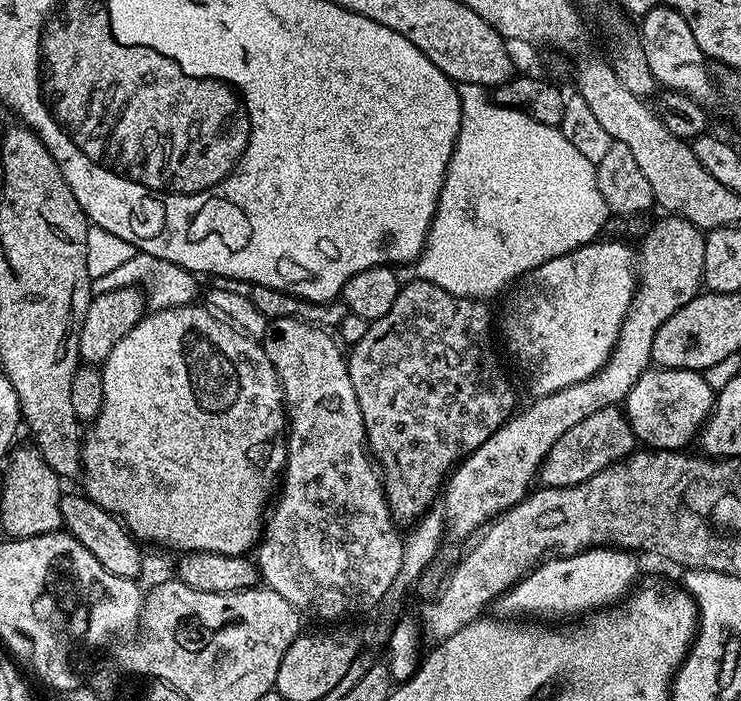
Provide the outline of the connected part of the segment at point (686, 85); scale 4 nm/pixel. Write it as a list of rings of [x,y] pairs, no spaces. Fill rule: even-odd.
[[[649,8],[643,13],[644,21],[638,24],[640,41],[646,54],[646,62],[650,62],[650,70],[654,74],[657,85],[673,92],[692,97],[697,102],[704,99],[712,92],[714,80],[708,77],[709,61],[704,51],[698,46],[686,18],[675,8]]]

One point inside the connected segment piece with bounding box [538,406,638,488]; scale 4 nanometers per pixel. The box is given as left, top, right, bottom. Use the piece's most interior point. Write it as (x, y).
(606, 438)

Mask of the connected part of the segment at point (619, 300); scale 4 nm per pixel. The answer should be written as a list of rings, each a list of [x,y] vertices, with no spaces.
[[[597,238],[525,272],[515,285],[516,293],[504,308],[504,344],[524,371],[533,397],[549,396],[589,380],[608,361],[618,342],[624,316],[636,292],[638,272],[634,267],[633,249],[631,252],[620,240],[603,240]]]

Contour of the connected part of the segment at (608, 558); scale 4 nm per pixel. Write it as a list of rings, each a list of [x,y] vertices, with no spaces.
[[[597,546],[588,548],[585,552],[575,552],[572,556],[556,554],[545,558],[532,571],[527,572],[509,592],[503,592],[496,599],[495,615],[500,618],[535,618],[540,622],[568,622],[573,618],[583,618],[593,612],[611,608],[625,599],[637,583],[636,575],[640,568],[632,556],[635,555],[631,551],[622,548]]]

